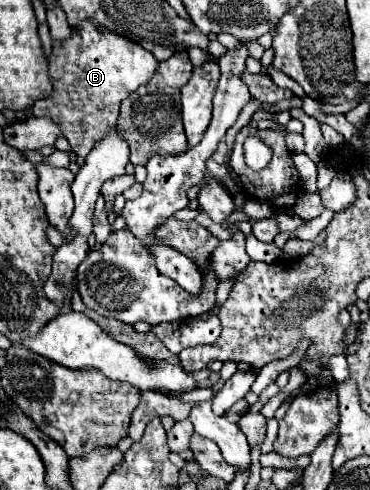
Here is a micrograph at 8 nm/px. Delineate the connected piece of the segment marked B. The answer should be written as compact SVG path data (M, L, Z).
M85 19L83 25L71 27L69 39L53 41L49 73L55 81L55 91L53 97L35 103L31 113L35 117L53 119L77 157L85 157L117 123L121 101L139 89L139 85L147 83L157 67L159 61L153 53L139 43L125 39L107 27L99 27L93 19Z

